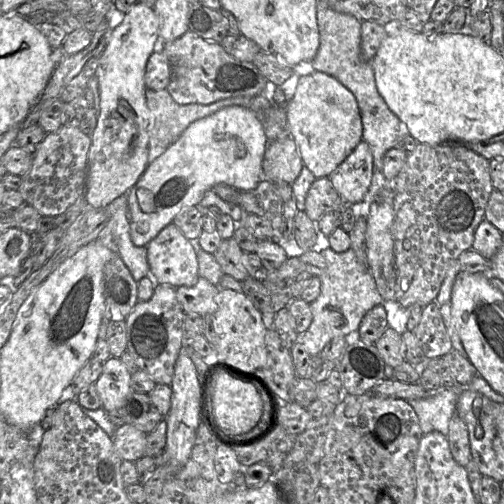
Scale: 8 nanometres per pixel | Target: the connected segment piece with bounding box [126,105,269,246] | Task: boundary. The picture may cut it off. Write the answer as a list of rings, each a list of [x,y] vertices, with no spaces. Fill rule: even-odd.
[[[227,106],[192,122],[165,152],[148,164],[139,180],[126,193],[132,242],[136,246],[147,246],[180,210],[197,206],[205,192],[217,183],[226,183],[239,191],[254,189],[263,178],[262,162],[268,143],[261,122],[244,106]]]

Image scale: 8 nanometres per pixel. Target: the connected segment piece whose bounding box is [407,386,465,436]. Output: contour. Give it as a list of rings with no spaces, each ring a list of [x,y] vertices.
[[[442,387],[428,391],[433,394],[426,398],[407,400],[418,416],[423,435],[438,431],[448,436],[450,421],[456,413],[456,403],[462,388],[465,387]]]

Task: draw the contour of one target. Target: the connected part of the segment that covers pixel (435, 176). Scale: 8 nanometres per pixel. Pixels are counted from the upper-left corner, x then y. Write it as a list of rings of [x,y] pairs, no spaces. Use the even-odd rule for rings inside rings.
[[[419,143],[412,152],[408,153],[406,163],[399,174],[394,179],[391,179],[392,191],[394,193],[394,221],[392,235],[396,263],[395,301],[402,307],[409,308],[412,305],[425,307],[429,303],[435,301],[451,262],[458,259],[464,251],[472,249],[476,228],[484,219],[485,207],[489,196],[493,191],[489,161],[490,160],[487,160],[482,155],[479,155],[470,149],[468,144],[442,143],[439,145],[428,145]]]

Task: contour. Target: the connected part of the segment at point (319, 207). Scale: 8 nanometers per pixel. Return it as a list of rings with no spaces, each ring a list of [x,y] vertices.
[[[319,177],[311,184],[305,199],[304,211],[314,222],[329,209],[344,208],[346,204],[328,177]]]

